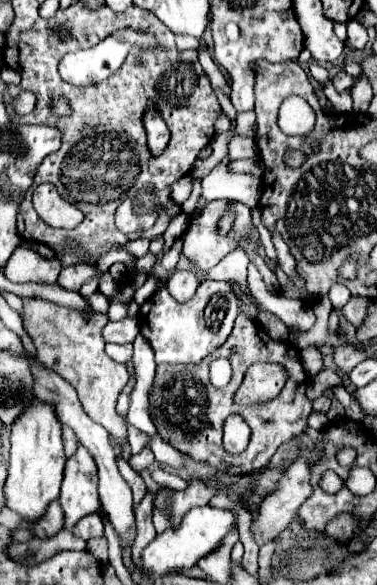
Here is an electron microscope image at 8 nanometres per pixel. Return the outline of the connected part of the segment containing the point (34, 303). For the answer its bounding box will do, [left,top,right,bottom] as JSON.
[23,298,131,460]

